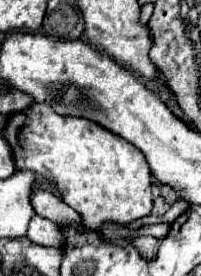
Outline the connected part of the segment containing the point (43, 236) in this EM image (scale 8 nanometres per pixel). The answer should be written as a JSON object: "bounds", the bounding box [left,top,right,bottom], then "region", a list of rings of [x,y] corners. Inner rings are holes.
{"bounds":[27,215,65,248],"region":[[[39,215],[33,216],[33,220],[29,222],[29,230],[27,230],[27,238],[33,242],[33,244],[39,244],[39,246],[53,246],[53,248],[63,248],[63,242],[65,238],[61,236],[61,228],[51,222],[51,220],[45,220]]]}

